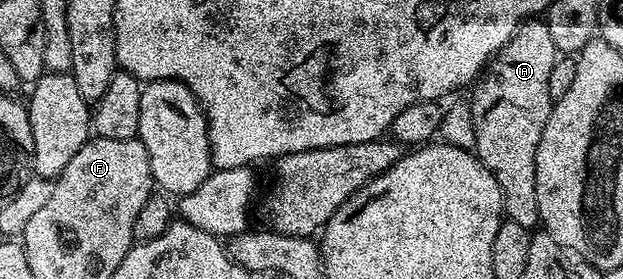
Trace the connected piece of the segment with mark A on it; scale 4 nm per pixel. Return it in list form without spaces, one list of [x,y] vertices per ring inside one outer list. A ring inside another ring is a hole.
[[[529,18],[510,42],[488,63],[471,89],[474,114],[475,153],[494,174],[504,199],[504,215],[529,230],[540,224],[536,189],[536,155],[542,130],[550,118],[554,101],[550,98],[550,70],[558,53],[547,23]]]

